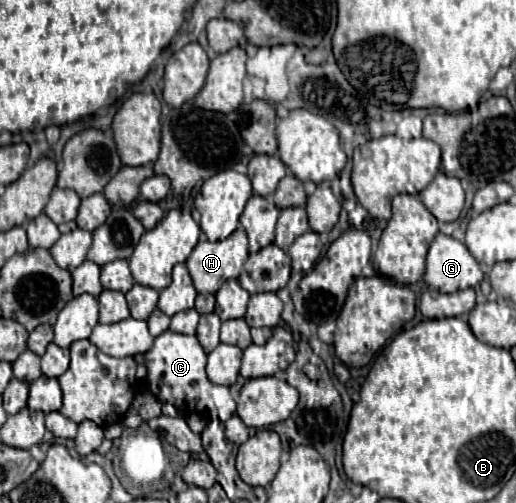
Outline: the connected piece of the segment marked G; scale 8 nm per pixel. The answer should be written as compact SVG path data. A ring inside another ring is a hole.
M438 233L428 249L424 281L440 293L456 293L482 281L478 261L462 241Z

